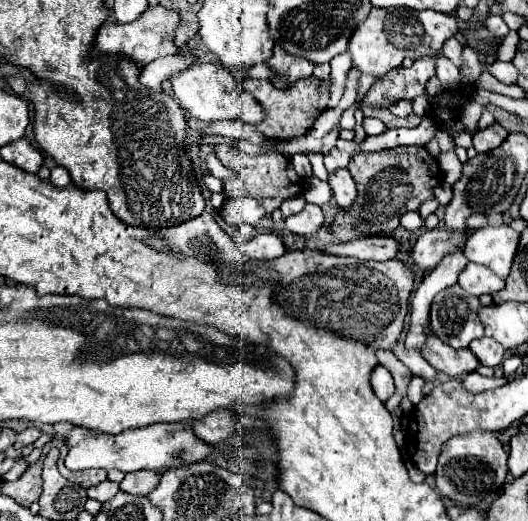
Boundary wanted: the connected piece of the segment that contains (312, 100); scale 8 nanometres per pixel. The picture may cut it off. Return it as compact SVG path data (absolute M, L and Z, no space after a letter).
M309 77L309 79L301 79L297 83L293 83L287 91L275 89L269 81L255 81L255 79L245 79L241 83L241 87L251 93L259 105L263 107L265 113L265 121L263 123L255 123L253 127L265 135L265 137L299 137L305 135L313 121L325 111L327 101L329 101L329 85L331 79L317 79L317 77Z

